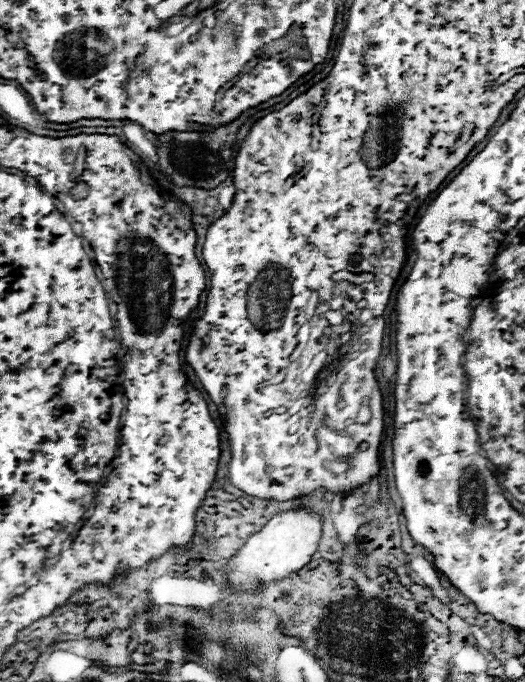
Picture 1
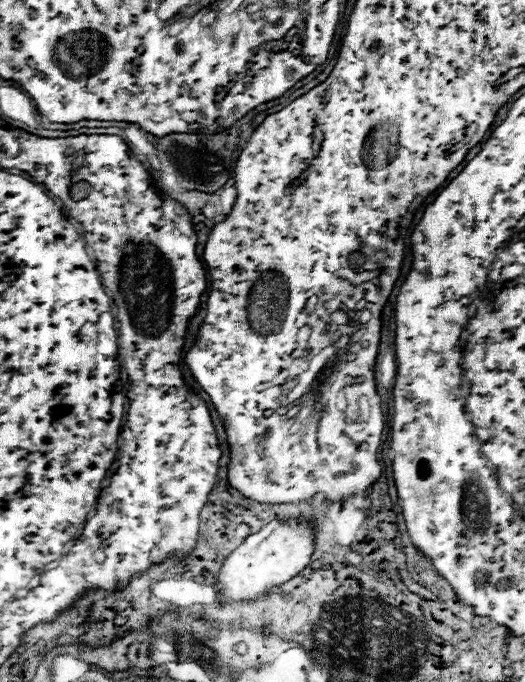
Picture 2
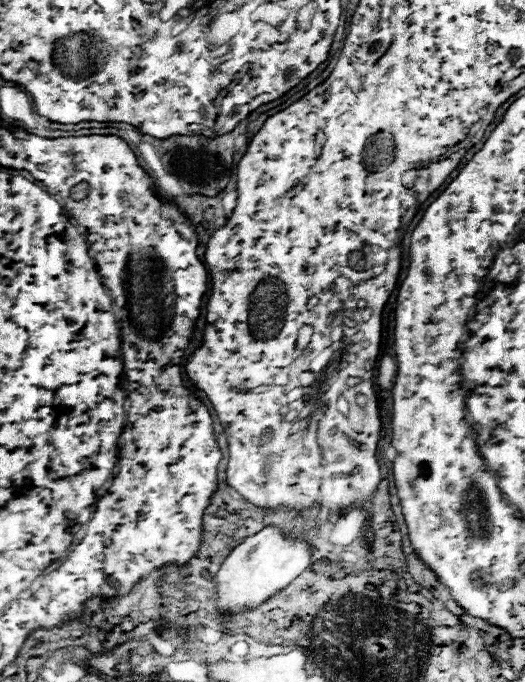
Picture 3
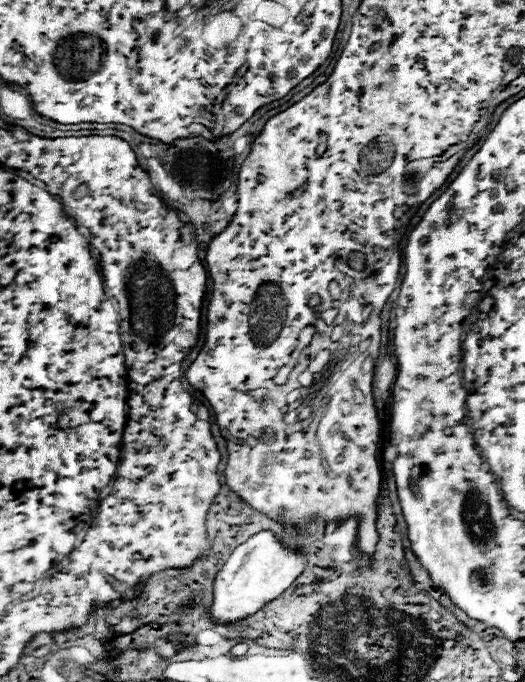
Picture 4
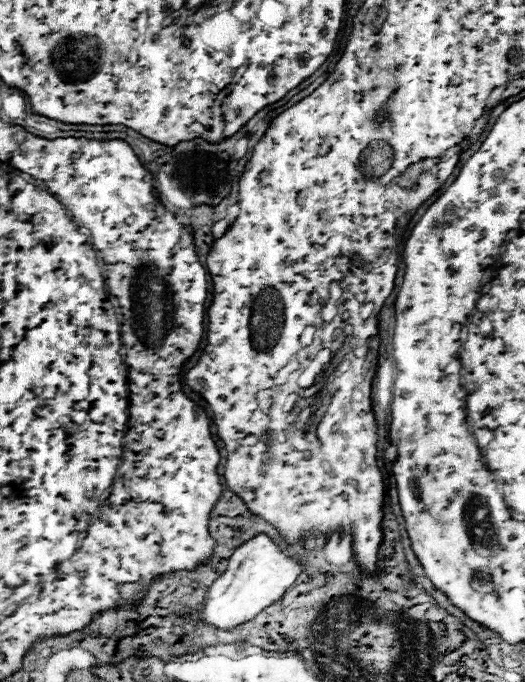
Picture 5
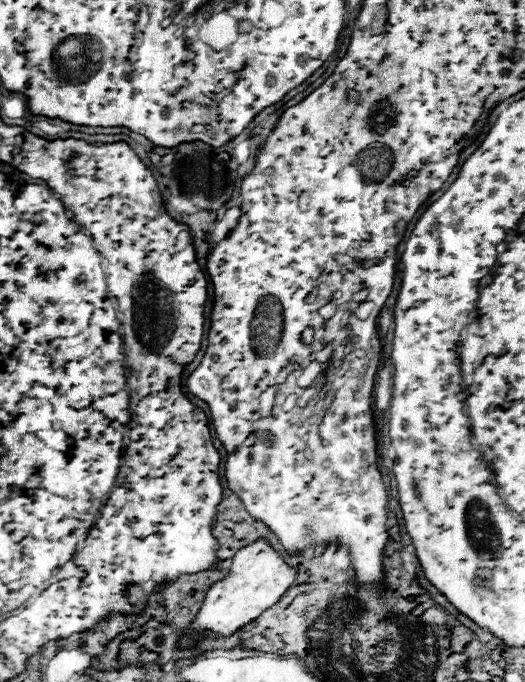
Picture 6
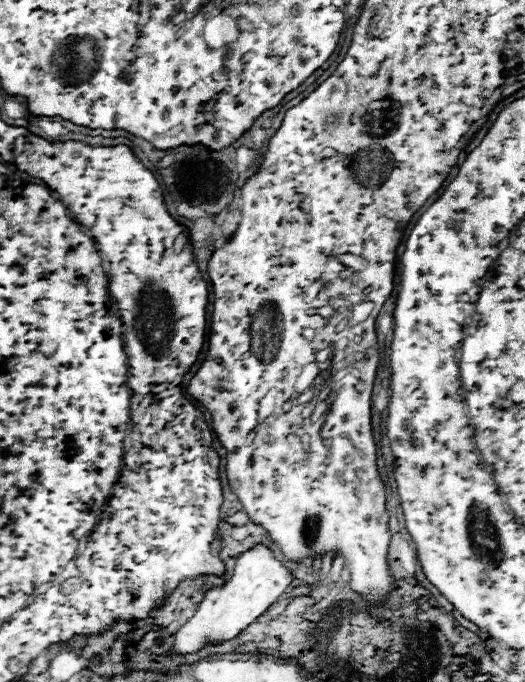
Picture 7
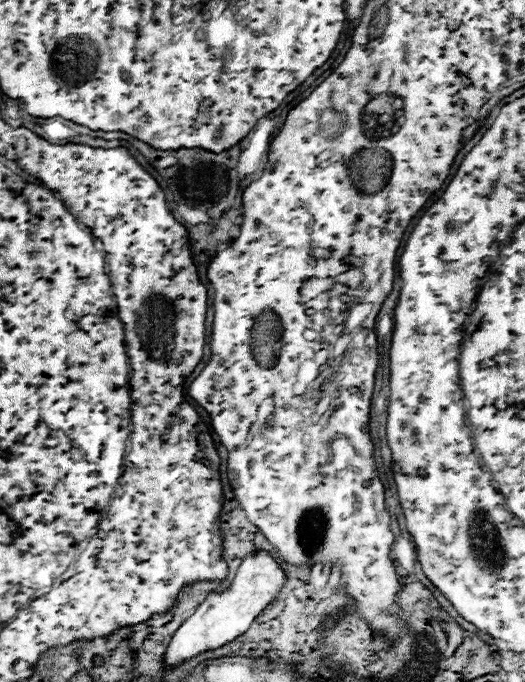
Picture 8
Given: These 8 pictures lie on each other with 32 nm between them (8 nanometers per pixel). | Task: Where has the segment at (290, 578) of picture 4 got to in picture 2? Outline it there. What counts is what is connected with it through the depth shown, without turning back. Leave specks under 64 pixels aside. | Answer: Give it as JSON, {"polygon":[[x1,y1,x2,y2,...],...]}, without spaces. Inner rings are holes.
{"polygon":[[270,522,254,536,248,536,224,562,218,584,222,590,222,602,244,602,244,600,260,600,272,588,282,586,290,578,298,576,308,564,314,552,314,534,306,524,282,524]]}

